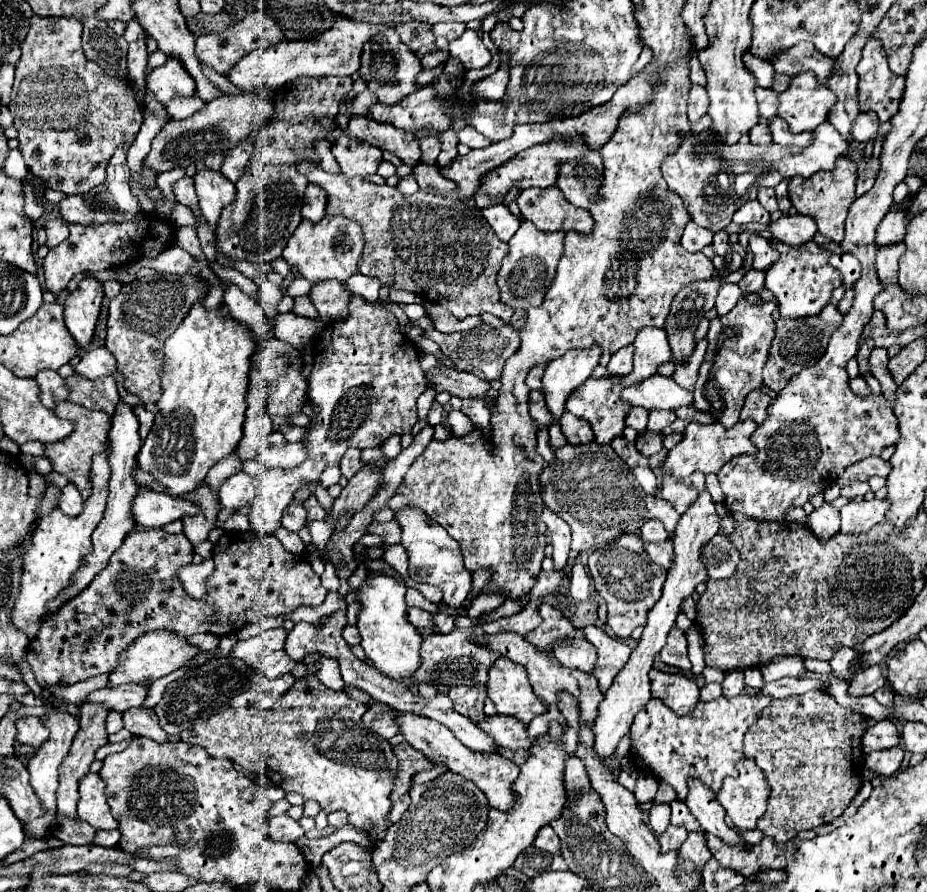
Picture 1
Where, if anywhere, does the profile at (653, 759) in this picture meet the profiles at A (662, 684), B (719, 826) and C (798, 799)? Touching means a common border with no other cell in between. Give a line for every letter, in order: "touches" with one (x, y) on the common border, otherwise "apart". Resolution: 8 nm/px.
A: touches (672, 710)
B: touches (702, 781)
C: touches (750, 726)

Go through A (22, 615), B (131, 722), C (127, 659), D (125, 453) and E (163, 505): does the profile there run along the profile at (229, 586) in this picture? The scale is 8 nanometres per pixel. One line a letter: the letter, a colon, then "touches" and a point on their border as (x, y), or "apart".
A: touches (39, 629)
B: apart
C: touches (141, 635)
D: touches (95, 575)
E: touches (153, 527)

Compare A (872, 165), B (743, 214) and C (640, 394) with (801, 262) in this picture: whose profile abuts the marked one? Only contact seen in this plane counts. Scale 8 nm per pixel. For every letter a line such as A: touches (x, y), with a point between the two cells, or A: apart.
A: apart
B: apart
C: apart

